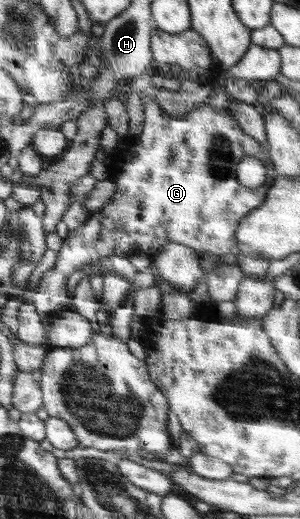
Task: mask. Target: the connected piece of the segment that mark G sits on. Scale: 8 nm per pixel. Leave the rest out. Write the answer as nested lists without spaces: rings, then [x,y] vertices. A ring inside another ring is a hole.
[[[153,99],[144,104],[144,112],[144,126],[139,142],[134,144],[125,157],[115,159],[110,167],[109,182],[114,185],[116,193],[110,199],[109,205],[89,215],[89,220],[81,228],[71,231],[63,239],[63,246],[57,253],[54,268],[44,273],[41,284],[29,299],[42,320],[51,321],[57,318],[59,313],[56,313],[56,310],[71,303],[66,294],[69,277],[94,261],[113,255],[129,259],[139,253],[145,253],[150,257],[171,243],[193,247],[193,250],[204,254],[205,257],[215,259],[222,258],[225,254],[240,254],[236,240],[237,227],[240,226],[241,220],[264,203],[267,191],[270,190],[267,189],[267,185],[272,187],[273,174],[269,167],[272,159],[268,146],[245,133],[227,109],[212,109],[207,103],[195,106],[183,116],[175,116],[165,111]],[[243,156],[255,156],[264,163],[266,180],[260,187],[245,189],[237,183],[235,167]]]

